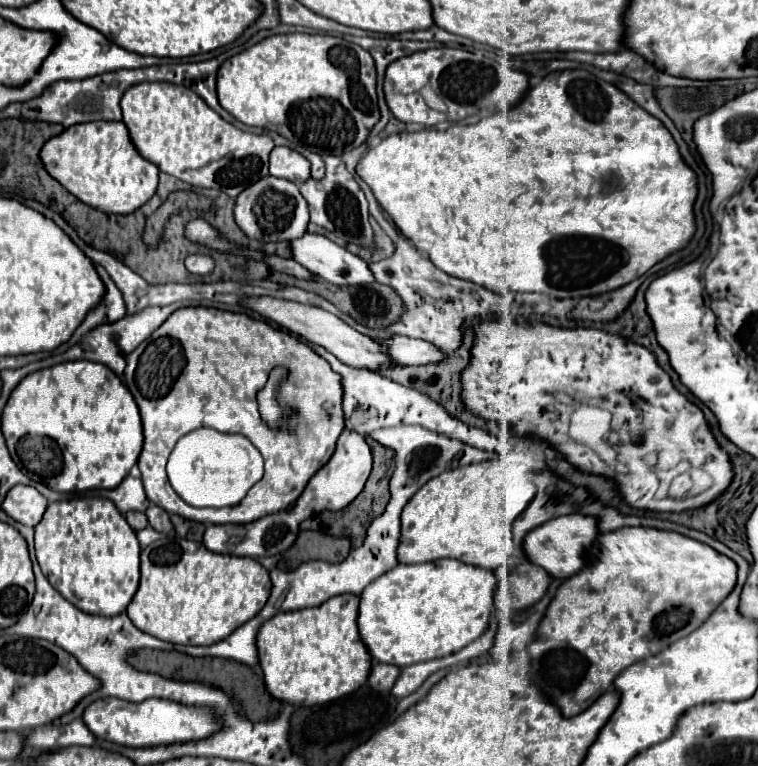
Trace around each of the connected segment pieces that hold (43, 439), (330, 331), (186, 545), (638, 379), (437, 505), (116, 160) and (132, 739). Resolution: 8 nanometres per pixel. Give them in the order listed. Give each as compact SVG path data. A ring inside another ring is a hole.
M86 359L58 363L24 377L10 393L10 401L2 411L2 433L14 463L36 481L60 493L118 487L138 461L144 439L138 405L124 381L106 365Z
M244 297L242 305L256 311L258 315L278 323L280 327L304 337L306 341L322 345L334 357L344 361L346 365L352 365L358 369L368 369L368 371L378 371L380 365L392 365L392 361L384 355L382 345L374 345L374 341L370 337L358 333L356 329L346 325L342 319L338 319L336 315L332 315L320 307L304 305L304 303L296 303L296 301L286 301L286 299L276 299L276 297Z
M164 537L142 549L140 587L126 613L148 635L180 645L212 645L250 621L270 597L268 571L252 557L212 553L204 543Z
M502 315L502 317L498 317L496 321L478 323L478 325L474 327L474 333L476 333L476 339L474 339L474 345L472 345L472 351L470 351L470 361L468 361L466 369L462 371L462 403L464 403L466 409L470 409L474 415L478 415L478 417L482 417L482 419L486 419L486 421L500 421L500 411L504 411L504 413L508 415L508 421L510 421L514 427L518 427L518 433L526 433L526 435L544 439L552 449L556 449L556 451L558 451L570 465L574 465L576 469L586 471L586 473L594 473L594 475L602 475L602 477L608 477L608 479L616 479L616 485L618 485L620 495L622 495L622 497L626 499L626 503L628 503L630 507L634 507L634 509L660 511L660 513L682 513L682 511L690 511L690 509L698 509L698 507L702 507L702 505L708 505L710 501L716 501L716 499L728 489L728 485L730 485L730 481L732 481L732 477L734 477L730 457L726 457L726 451L724 451L724 449L718 445L718 441L714 439L712 429L710 429L710 425L708 425L708 421L706 421L702 409L700 409L698 405L694 405L692 401L688 401L682 393L676 391L676 387L672 385L668 373L658 365L656 357L654 357L644 345L638 345L638 343L634 343L634 341L626 341L626 337L622 337L622 335L606 333L606 331L602 331L602 329L592 329L592 327L590 327L590 329L586 329L586 327L580 327L580 329L562 329L562 327L552 327L552 325L546 325L546 323L518 325L518 323L514 323L512 317L508 317L508 315ZM603 405L606 406L604 409L607 409L612 414L612 420L608 430L605 429L605 421L599 421L599 408L602 408ZM612 432L630 433L630 437L628 437L630 443L628 443L626 439L622 441L622 443L626 443L624 447L630 447L630 451L632 451L632 447L642 449L640 455L638 455L638 453L632 455L632 453L628 453L628 451L624 451L624 453L620 455L620 459L626 461L626 465L628 465L630 471L628 471L627 467L622 462L617 460L617 454L613 454L611 444L608 444L608 441L605 439L605 433ZM648 457L654 457L654 459L658 457L658 459L656 459L654 463L648 463L648 461L646 461ZM602 460L608 463L615 471L608 469L608 465ZM694 473L712 473L712 487L708 487L706 491L696 493L694 497L688 497L688 493L694 489ZM664 479L668 481L668 485L662 489Z
M494 459L466 467L446 471L430 479L420 491L406 503L400 523L400 543L398 543L398 561L400 563L426 563L436 559L458 559L474 567L494 567L494 549L498 543L504 545L502 551L512 551L512 525L516 517L528 507L536 495L536 487L530 481L532 471L526 465L512 465L508 459Z
M92 121L68 127L44 143L40 159L44 169L74 197L106 213L132 213L142 207L158 187L160 169L138 153L122 121Z
M116 697L96 699L84 709L82 721L94 733L96 739L106 739L126 747L156 747L156 745L186 743L204 739L220 729L212 709L186 707L166 699L146 699L142 703L128 703Z

